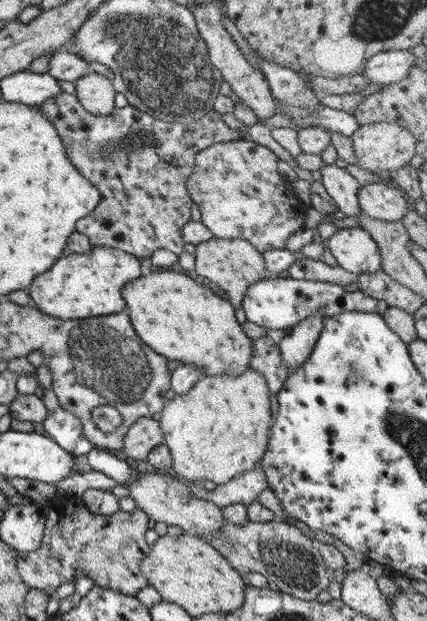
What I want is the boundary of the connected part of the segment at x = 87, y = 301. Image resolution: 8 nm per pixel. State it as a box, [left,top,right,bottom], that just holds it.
[27,247,140,319]

